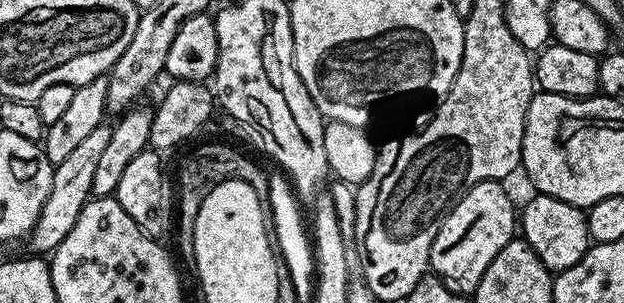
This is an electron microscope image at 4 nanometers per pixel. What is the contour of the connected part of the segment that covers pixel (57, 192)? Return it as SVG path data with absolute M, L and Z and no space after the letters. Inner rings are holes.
M100 124L65 156L63 162L55 166L55 175L49 196L41 208L41 216L37 224L31 230L25 239L25 245L28 246L30 253L35 256L50 255L73 232L73 224L77 224L77 216L81 216L83 206L89 201L89 191L93 184L93 172L97 172L97 160L101 160L101 152L105 152L105 144L109 144L111 135L111 126Z

